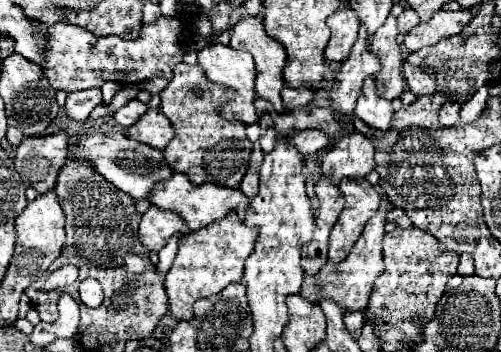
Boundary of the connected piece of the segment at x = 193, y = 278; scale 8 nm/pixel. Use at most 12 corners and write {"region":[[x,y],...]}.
{"region":[[230,212],[178,242],[168,318],[240,282],[258,230]]}

